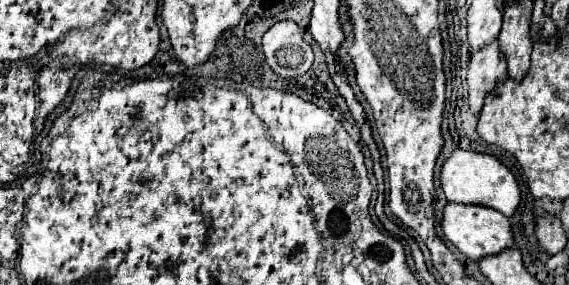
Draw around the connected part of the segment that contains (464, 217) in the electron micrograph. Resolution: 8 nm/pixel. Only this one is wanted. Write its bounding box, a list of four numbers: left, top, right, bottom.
[443,204,515,262]

